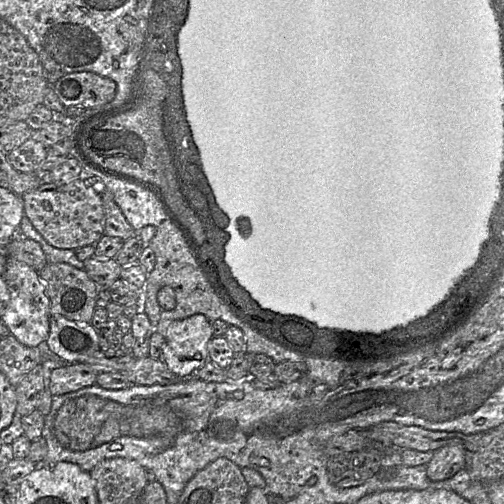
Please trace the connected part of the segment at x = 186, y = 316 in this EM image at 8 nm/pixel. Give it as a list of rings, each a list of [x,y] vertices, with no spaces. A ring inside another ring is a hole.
[[[167,215],[167,219],[159,224],[149,242],[155,254],[155,266],[147,275],[144,284],[144,313],[157,333],[165,338],[162,349],[162,360],[170,371],[180,377],[192,377],[194,372],[208,361],[208,344],[214,337],[211,322],[222,320],[229,326],[239,328],[245,340],[245,353],[236,354],[231,365],[226,368],[226,381],[256,377],[248,372],[246,353],[264,354],[276,363],[283,361],[301,361],[304,355],[290,351],[257,334],[247,325],[238,320],[218,299],[211,286],[196,264],[186,242],[184,241],[175,221]],[[162,287],[172,288],[176,306],[172,310],[162,310],[157,294]]]

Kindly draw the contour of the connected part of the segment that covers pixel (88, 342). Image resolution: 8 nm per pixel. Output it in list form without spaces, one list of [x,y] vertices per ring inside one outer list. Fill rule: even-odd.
[[[51,314],[46,343],[67,363],[83,362],[100,350],[98,330],[90,323],[77,323],[61,314]]]

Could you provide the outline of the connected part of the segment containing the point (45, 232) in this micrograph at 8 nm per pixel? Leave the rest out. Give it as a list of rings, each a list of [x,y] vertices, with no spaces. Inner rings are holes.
[[[83,180],[51,182],[24,193],[24,215],[53,247],[78,249],[95,245],[104,235],[104,207],[100,194]]]

